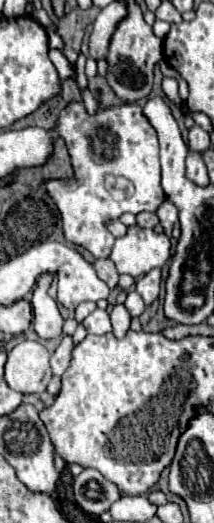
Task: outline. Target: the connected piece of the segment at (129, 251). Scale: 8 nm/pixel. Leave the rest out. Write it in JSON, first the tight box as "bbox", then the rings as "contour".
{"bbox":[110,226,170,278],"contour":[[[128,226],[128,232],[116,238],[110,260],[118,274],[130,274],[140,278],[152,268],[162,266],[170,258],[170,240],[166,234],[158,234],[152,228]]]}

